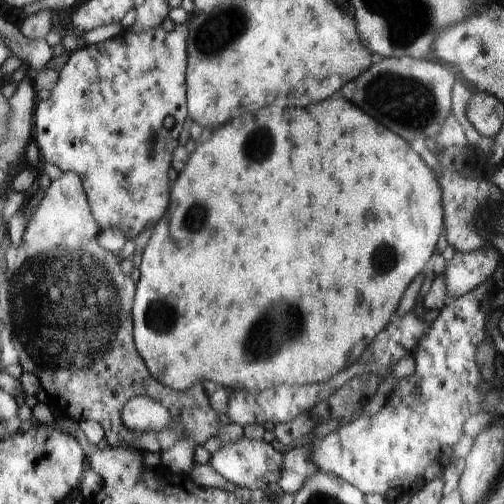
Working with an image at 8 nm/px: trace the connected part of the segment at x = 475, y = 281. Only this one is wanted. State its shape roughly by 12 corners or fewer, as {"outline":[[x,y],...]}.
{"outline":[[496,248],[455,252],[444,271],[450,298],[490,281]]}

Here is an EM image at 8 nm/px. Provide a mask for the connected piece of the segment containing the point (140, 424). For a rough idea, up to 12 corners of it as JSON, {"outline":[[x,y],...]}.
{"outline":[[150,398],[126,404],[124,421],[138,432],[171,425],[170,414]]}

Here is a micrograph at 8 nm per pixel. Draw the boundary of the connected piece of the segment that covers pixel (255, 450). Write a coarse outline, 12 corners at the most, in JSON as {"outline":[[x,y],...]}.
{"outline":[[242,436],[208,464],[234,487],[272,492],[282,456]]}

